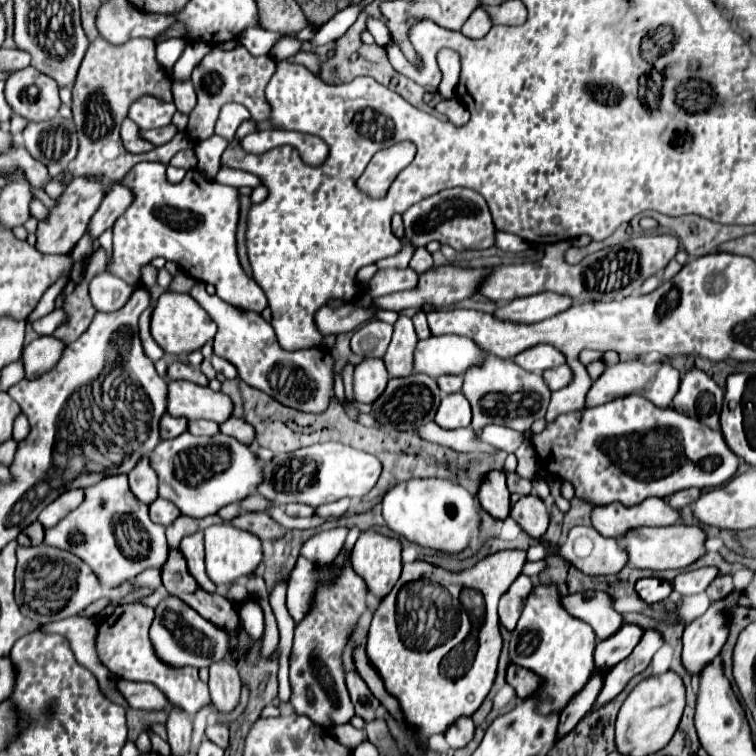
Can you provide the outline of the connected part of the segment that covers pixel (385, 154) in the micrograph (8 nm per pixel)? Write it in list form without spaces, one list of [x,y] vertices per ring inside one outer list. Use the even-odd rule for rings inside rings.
[[[409,141],[397,143],[389,149],[375,153],[375,157],[371,159],[371,163],[367,165],[367,169],[363,171],[363,175],[357,181],[359,189],[363,189],[371,197],[383,197],[383,193],[389,189],[393,177],[397,177],[397,173],[407,163],[413,161],[413,155],[415,155],[415,145]]]

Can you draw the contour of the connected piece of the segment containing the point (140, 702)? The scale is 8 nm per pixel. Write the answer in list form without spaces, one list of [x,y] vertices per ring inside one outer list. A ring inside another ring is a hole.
[[[115,681],[117,691],[123,695],[127,705],[131,709],[145,709],[145,711],[171,711],[171,703],[163,695],[161,689],[157,689],[151,683],[137,683],[137,681]]]

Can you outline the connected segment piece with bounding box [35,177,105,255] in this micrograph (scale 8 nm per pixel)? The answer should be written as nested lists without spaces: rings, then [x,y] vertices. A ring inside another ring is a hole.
[[[73,177],[67,181],[67,187],[63,195],[57,199],[57,205],[49,209],[47,219],[39,221],[37,225],[37,251],[43,255],[69,255],[77,241],[83,237],[95,209],[103,201],[103,189],[105,185],[99,185],[99,181],[87,181],[87,177]]]

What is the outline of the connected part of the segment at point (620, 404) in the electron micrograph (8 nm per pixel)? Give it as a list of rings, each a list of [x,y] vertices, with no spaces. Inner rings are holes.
[[[637,393],[607,405],[563,413],[529,439],[541,467],[549,475],[569,481],[575,497],[593,507],[615,501],[633,507],[647,497],[665,499],[691,487],[719,487],[739,467],[739,457],[727,447],[721,431],[713,431],[673,407],[657,407]]]

